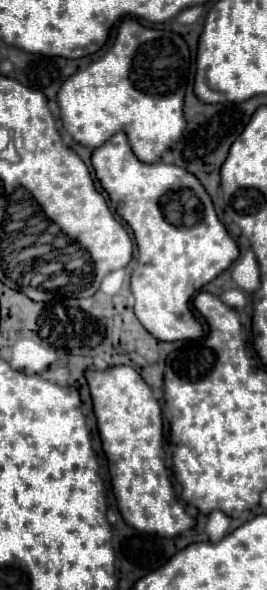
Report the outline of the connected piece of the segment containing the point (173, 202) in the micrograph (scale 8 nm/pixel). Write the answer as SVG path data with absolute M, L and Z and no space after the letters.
M123 131L115 133L109 141L97 147L91 155L91 163L95 167L95 175L101 187L107 191L115 211L121 219L131 227L137 241L137 267L131 275L131 291L135 297L135 315L141 325L159 341L185 341L199 339L203 335L203 327L195 321L191 313L191 299L203 289L209 281L213 281L219 273L223 273L239 255L235 241L229 237L227 229L217 219L213 203L203 189L203 185L191 173L177 165L165 163L141 163L133 155L127 137Z

